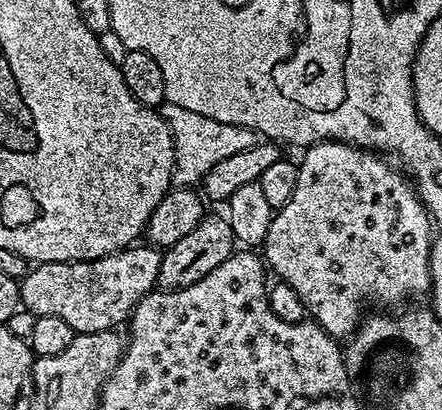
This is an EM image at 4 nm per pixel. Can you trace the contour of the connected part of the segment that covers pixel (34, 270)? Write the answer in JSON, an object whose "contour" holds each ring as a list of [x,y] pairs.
{"contour":[[[140,243],[135,247],[129,247],[117,253],[106,255],[102,259],[42,261],[33,264],[20,281],[21,306],[29,309],[35,317],[54,315],[58,319],[63,319],[65,323],[70,323],[70,327],[74,327],[76,334],[97,333],[107,329],[115,330],[117,327],[123,326],[131,318],[134,307],[138,302],[156,289],[161,256],[161,250],[147,243]]]}

